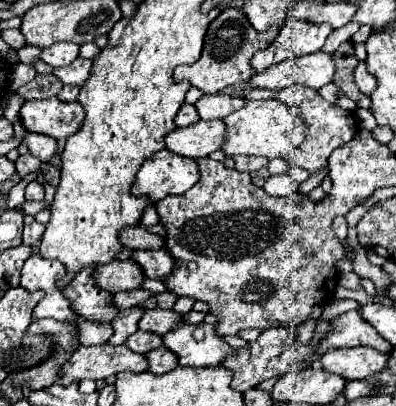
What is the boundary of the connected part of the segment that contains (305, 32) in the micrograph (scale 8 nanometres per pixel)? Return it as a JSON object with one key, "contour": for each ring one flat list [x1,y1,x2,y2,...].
{"contour":[[291,21,281,27,279,35,275,37,275,43,271,43,265,51,257,51,251,59,251,65,255,71,263,71,275,63,281,63,289,57,301,57,301,55,311,55,321,51,325,39,333,27,327,25,311,25,303,21]]}

